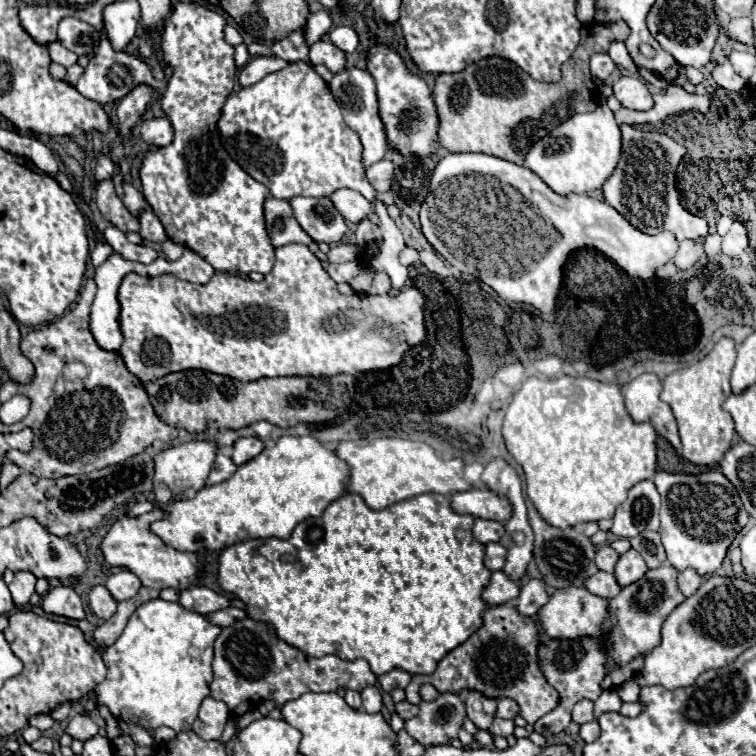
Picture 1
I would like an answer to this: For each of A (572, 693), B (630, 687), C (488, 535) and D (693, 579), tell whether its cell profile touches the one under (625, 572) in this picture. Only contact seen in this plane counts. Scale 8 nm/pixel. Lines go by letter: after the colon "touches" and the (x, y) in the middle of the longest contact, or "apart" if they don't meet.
A: touches (637, 580)
B: apart
C: apart
D: apart

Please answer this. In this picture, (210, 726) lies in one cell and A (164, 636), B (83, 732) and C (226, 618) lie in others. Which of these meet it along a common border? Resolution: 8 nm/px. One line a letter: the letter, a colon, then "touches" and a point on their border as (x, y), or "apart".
A: touches (198, 710)
B: apart
C: apart

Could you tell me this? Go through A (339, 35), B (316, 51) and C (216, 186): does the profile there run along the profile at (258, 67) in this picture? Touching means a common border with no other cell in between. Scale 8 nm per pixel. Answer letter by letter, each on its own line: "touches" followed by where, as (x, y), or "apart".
A: apart
B: apart
C: touches (236, 78)

